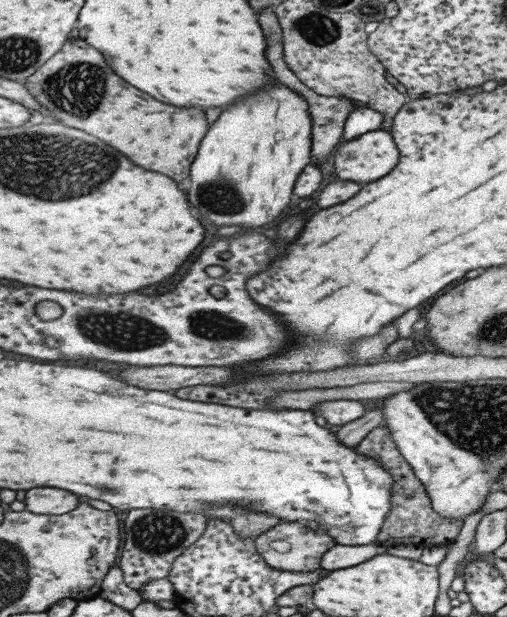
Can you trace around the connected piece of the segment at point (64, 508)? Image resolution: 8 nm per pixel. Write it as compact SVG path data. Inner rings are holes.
M38 487L30 489L26 493L26 505L28 511L40 513L40 515L64 515L78 507L80 499L76 493L56 487Z

